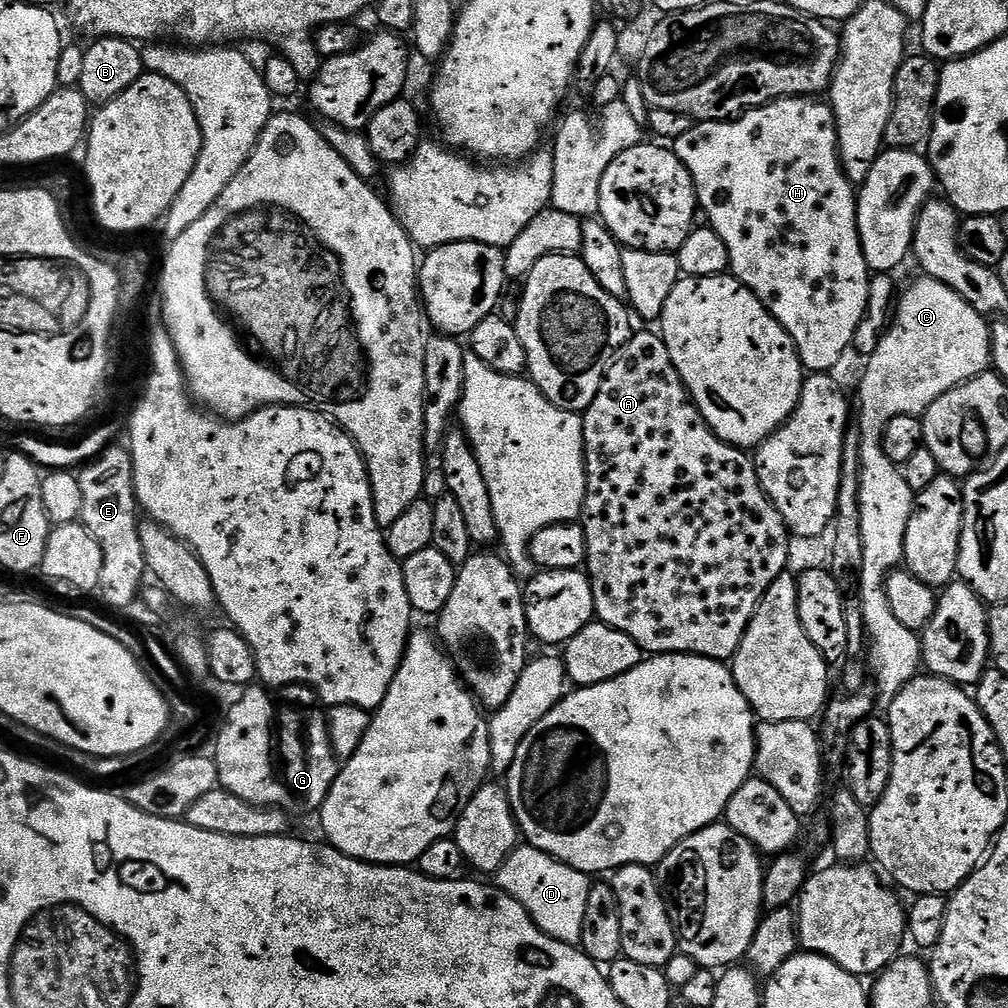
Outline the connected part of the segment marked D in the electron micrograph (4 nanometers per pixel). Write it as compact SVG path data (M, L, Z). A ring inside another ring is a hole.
M524 842L513 850L506 862L502 862L502 866L494 874L494 884L518 901L547 936L558 942L579 945L582 938L582 918L586 915L586 898L593 886L589 873L574 870L558 862L550 854Z

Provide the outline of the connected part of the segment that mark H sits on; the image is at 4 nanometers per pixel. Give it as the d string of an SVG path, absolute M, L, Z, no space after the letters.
M789 96L782 100L774 100L770 104L763 104L760 108L750 108L739 118L731 120L706 120L693 123L682 138L674 142L676 157L686 166L692 179L692 189L696 192L698 208L701 213L708 215L707 223L726 242L728 263L731 275L741 280L744 285L766 306L766 310L790 334L796 344L800 361L805 369L812 374L831 373L842 350L852 346L855 328L862 322L867 309L868 283L870 269L866 258L862 254L860 235L856 225L856 197L853 184L848 181L844 168L840 165L840 152L836 148L836 119L831 107L827 103L806 96Z

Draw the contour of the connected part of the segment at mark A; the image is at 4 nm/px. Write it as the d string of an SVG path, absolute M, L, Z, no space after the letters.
M633 331L624 347L617 352L616 359L609 364L594 402L582 413L586 498L578 522L583 526L586 538L586 571L590 586L594 590L595 619L634 638L634 642L638 642L638 646L648 654L670 656L677 652L728 662L735 657L760 599L764 597L766 590L770 590L770 582L774 582L774 578L778 578L778 574L787 569L790 533L782 514L778 514L778 510L772 505L772 499L764 493L753 457L745 449L719 440L712 433L670 358L664 337L655 331L652 332Z

